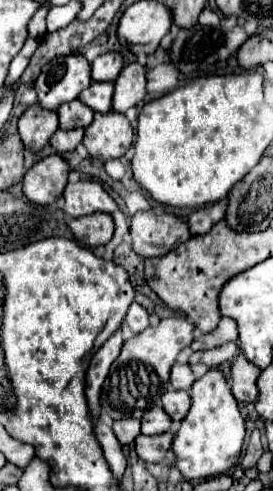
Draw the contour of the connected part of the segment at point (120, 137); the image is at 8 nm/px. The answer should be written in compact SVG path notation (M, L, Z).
M106 112L94 114L92 124L84 132L84 146L92 158L108 160L120 158L132 146L134 130L128 118L120 112Z

